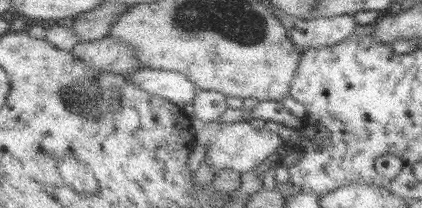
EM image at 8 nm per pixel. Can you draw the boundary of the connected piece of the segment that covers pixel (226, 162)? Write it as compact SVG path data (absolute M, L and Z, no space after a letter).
M196 117L192 119L191 133L197 144L207 146L205 162L211 164L214 174L218 174L220 170L226 170L226 168L239 174L253 171L258 164L262 164L268 156L280 151L282 146L286 144L280 134L275 134L263 128L253 128L248 121L221 123L220 121L206 122Z

